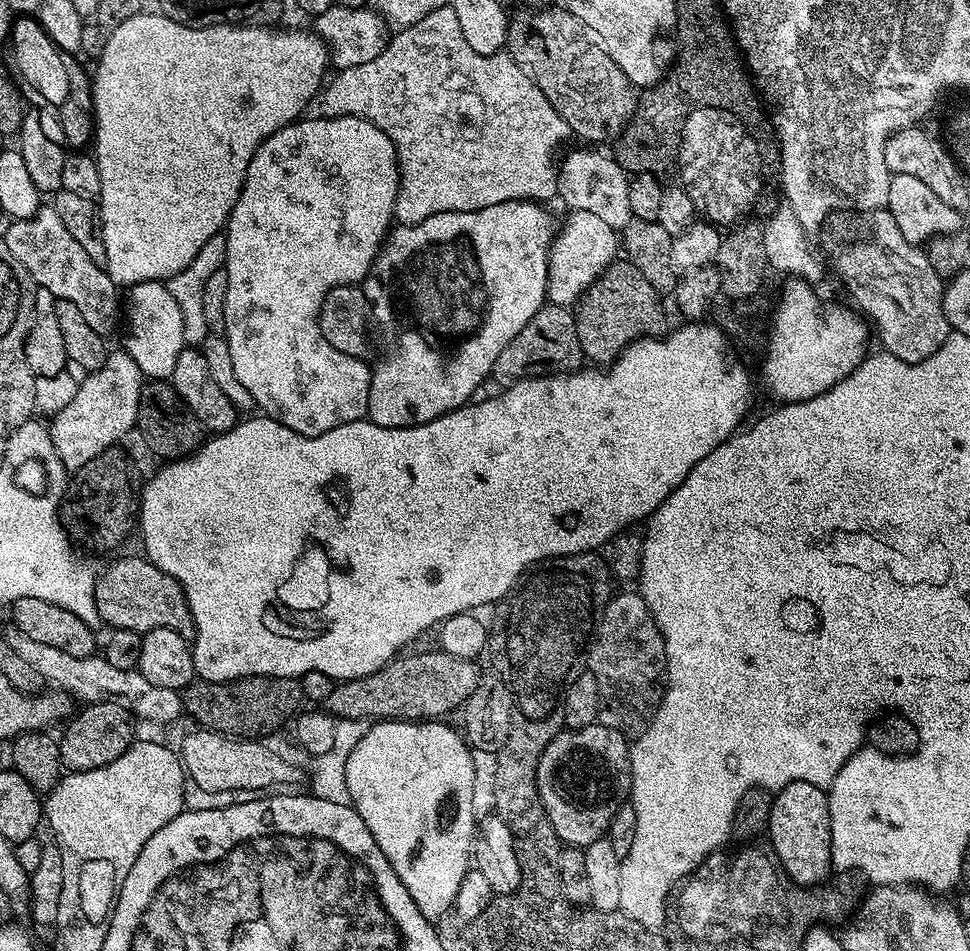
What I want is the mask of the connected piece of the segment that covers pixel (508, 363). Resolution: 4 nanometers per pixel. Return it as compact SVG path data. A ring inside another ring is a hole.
M545 302L538 314L534 314L534 318L530 318L530 322L526 322L526 326L522 326L514 338L510 338L502 354L498 354L491 379L497 380L501 389L506 389L520 380L529 380L531 376L575 372L585 360L584 351L578 342L578 326L573 309L563 304Z

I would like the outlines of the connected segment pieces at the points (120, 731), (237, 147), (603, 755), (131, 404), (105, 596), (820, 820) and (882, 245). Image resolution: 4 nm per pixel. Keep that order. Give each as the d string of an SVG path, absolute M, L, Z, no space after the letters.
M104 698L101 701L101 704L92 704L81 712L79 709L63 725L64 733L59 733L60 762L69 773L89 772L106 766L114 762L134 742L132 713L123 704L111 698Z
M141 14L122 22L122 26L108 32L106 50L98 57L100 64L94 72L92 102L96 127L94 129L94 155L98 174L102 178L98 197L98 232L104 238L108 277L117 286L131 286L147 280L167 282L174 274L186 270L194 262L194 254L210 242L210 238L221 235L228 223L228 216L238 202L240 188L244 185L246 170L262 142L279 128L293 123L308 103L317 99L325 83L324 71L330 68L330 53L324 41L315 31L279 32L279 27L246 28L230 24L219 24L213 28L187 28L163 14L147 16Z
M599 722L585 728L561 730L538 762L536 785L542 806L561 842L586 846L607 833L614 814L632 791L629 741L618 730Z
M125 350L109 351L103 366L83 378L77 383L74 398L50 420L54 450L69 474L86 466L90 458L119 445L119 440L137 427L140 395L146 383L145 374Z
M143 555L124 556L116 560L96 581L96 609L109 629L125 628L138 633L155 628L169 628L188 638L193 635L192 612L182 586L168 572Z
M793 784L776 803L772 818L773 843L771 855L785 876L795 884L820 886L828 871L833 871L831 842L828 841L827 808L823 797L807 784Z
M875 208L872 212L833 211L823 225L823 231L824 248L832 259L832 268L848 287L849 294L860 303L859 311L870 321L875 335L876 332L880 335L884 343L881 344L883 351L902 358L902 362L907 364L917 364L937 352L950 335L942 303L945 281L934 270L934 266L930 266L927 255L917 245L902 238L902 230L898 230L898 222L894 222L887 208Z

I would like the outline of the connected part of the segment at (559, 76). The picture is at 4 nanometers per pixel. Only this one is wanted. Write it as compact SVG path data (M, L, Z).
M545 6L543 8L521 7L521 12L512 12L508 21L506 51L527 70L536 85L546 94L548 101L558 110L558 114L568 123L569 129L584 140L593 140L600 146L603 140L615 141L623 133L636 113L638 89L622 74L618 62L614 62L608 49L585 26L582 18L570 14L567 8Z

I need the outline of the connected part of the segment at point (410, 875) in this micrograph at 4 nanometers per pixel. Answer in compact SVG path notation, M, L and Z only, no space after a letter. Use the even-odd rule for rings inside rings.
M384 718L361 735L346 762L346 784L350 786L351 807L366 822L376 844L386 854L394 874L406 887L410 898L429 918L448 916L456 903L460 883L474 856L478 816L474 808L473 749L459 731L442 722L405 722Z

